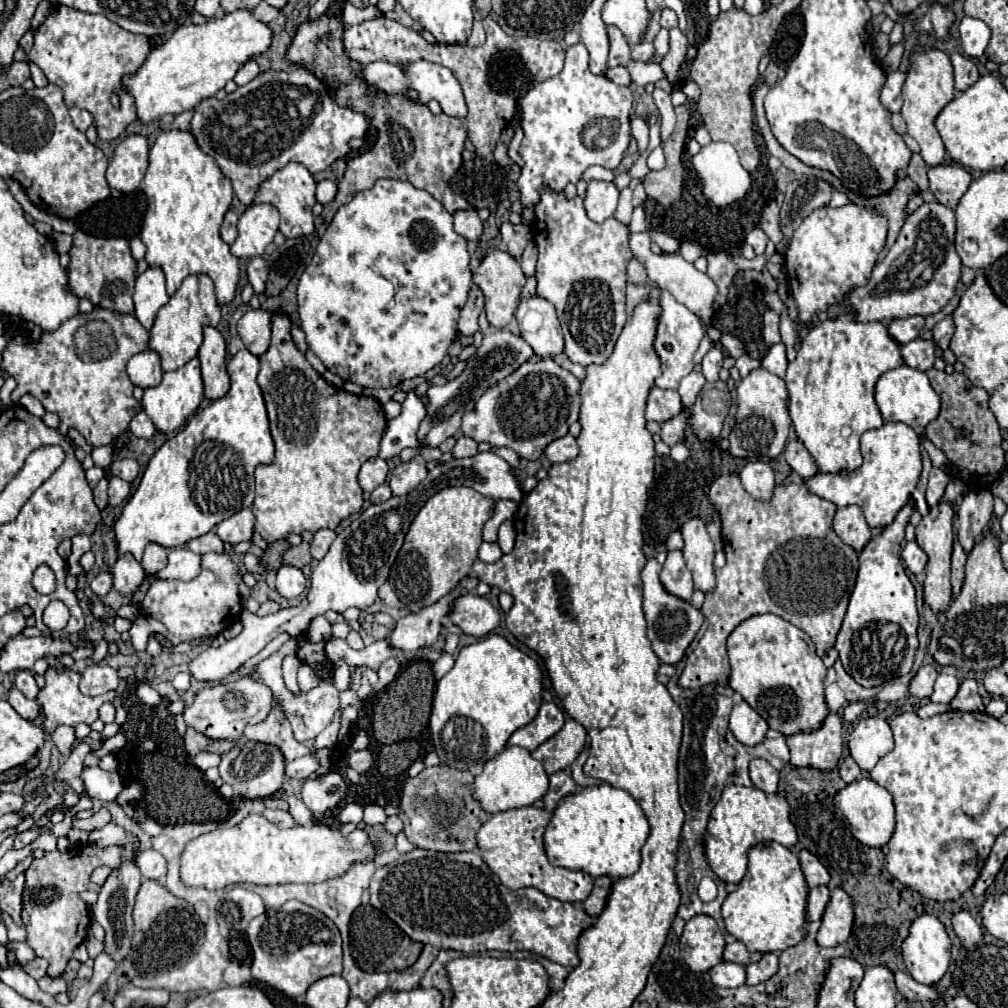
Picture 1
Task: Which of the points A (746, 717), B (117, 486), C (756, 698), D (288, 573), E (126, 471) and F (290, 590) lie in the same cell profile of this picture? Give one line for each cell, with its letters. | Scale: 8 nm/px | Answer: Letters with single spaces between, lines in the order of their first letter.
A
B
C
D F
E

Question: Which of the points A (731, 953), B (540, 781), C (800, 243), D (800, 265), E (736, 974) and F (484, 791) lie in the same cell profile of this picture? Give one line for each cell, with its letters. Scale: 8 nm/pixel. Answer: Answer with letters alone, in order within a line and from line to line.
A
B F
C D
E

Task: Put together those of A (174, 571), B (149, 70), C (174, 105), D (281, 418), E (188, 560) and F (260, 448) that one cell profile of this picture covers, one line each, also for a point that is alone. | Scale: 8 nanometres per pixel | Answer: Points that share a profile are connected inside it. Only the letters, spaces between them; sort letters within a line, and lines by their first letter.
A E
B C
D
F

